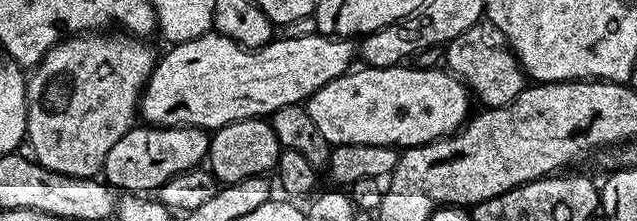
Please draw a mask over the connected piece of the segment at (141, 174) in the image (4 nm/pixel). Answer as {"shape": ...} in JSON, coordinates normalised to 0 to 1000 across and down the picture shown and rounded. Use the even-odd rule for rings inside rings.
{"shape":[[[214,561],[171,670],[159,787],[168,837],[182,864],[243,869],[272,796],[308,765],[325,710],[327,638],[327,593],[301,570]]]}

